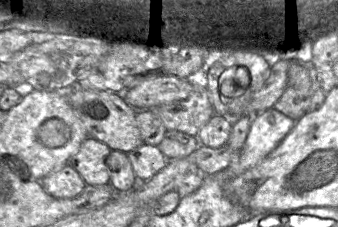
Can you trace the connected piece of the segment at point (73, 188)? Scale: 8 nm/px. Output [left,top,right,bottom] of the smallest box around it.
[40,163,87,199]

